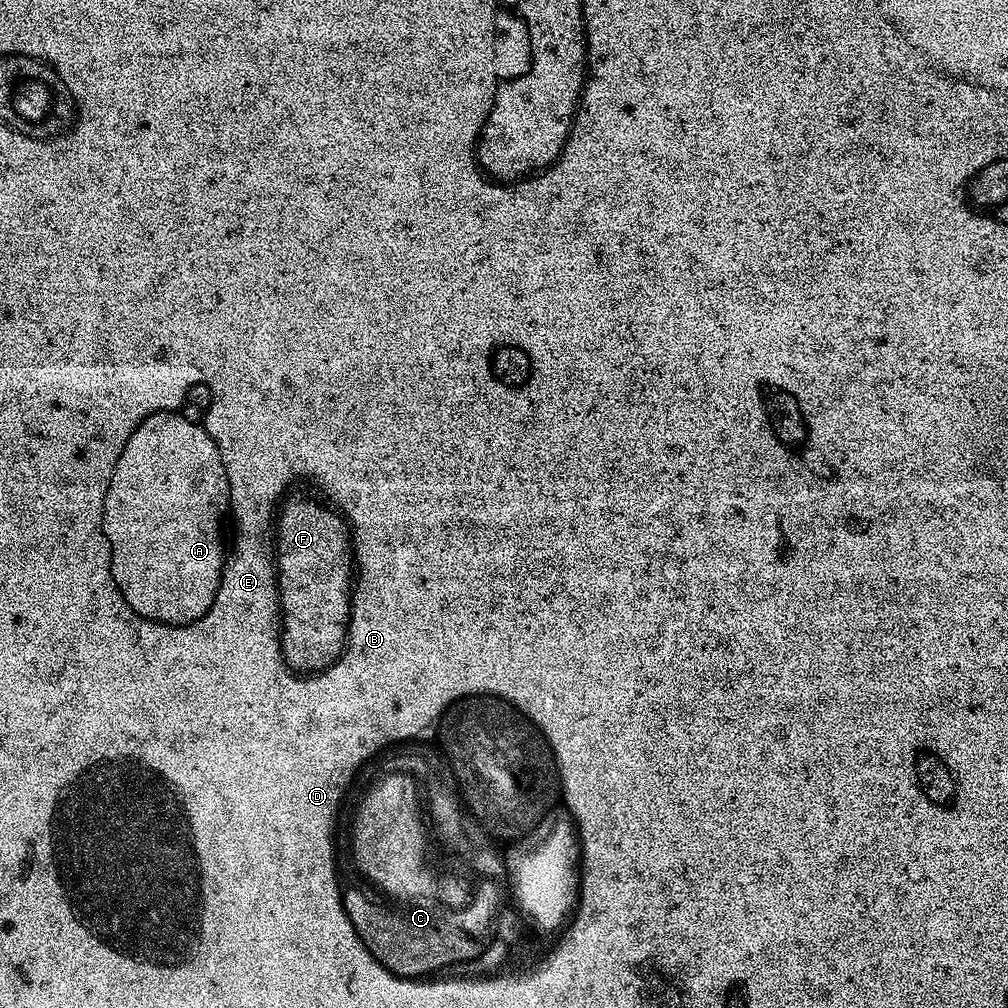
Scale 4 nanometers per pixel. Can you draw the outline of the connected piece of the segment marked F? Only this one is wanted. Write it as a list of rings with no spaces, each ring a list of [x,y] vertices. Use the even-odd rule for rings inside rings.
[[[296,476],[284,484],[283,488],[267,501],[272,507],[268,512],[268,556],[272,556],[272,592],[276,592],[282,605],[282,647],[284,650],[284,663],[297,674],[315,674],[323,672],[340,659],[340,653],[346,647],[348,634],[348,617],[350,615],[350,593],[354,587],[354,557],[352,554],[352,538],[350,529],[343,516],[332,507],[329,502],[327,489],[308,476]]]

